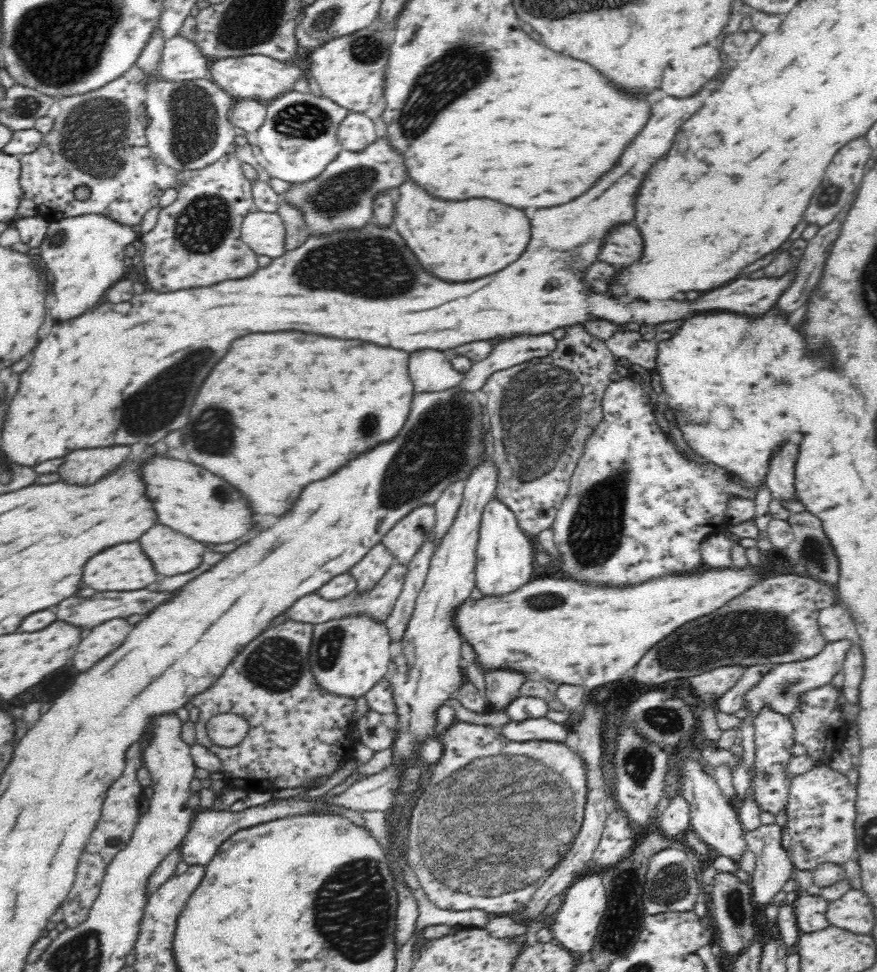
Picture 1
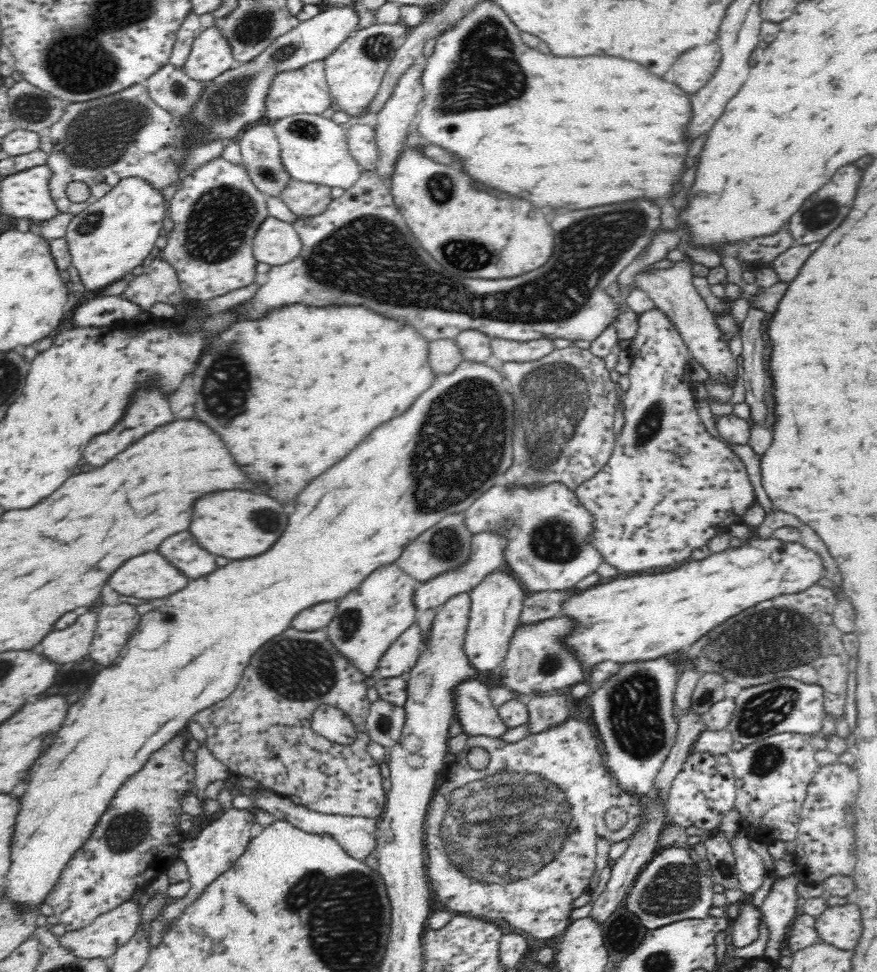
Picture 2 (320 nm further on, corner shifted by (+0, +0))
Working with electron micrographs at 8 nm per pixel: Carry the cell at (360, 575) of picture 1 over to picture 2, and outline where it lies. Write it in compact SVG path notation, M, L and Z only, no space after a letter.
M395 563L378 567L364 579L356 590L343 596L337 602L337 610L332 622L325 629L334 646L366 677L376 668L387 648L416 623L415 589L416 579L406 574Z

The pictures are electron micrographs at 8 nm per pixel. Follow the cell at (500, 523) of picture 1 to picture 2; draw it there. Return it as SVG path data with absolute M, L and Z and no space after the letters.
M503 567L487 574L470 595L470 614L467 631L464 636L464 655L468 662L482 672L495 672L500 669L506 658L510 641L516 627L519 626L526 590L517 582L516 577Z

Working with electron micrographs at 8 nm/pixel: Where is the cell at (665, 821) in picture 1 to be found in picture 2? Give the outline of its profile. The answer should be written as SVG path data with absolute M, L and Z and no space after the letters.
M692 751L672 782L666 819L686 829L691 826L703 831L718 829L728 812L734 810L736 792L733 768L725 754Z

